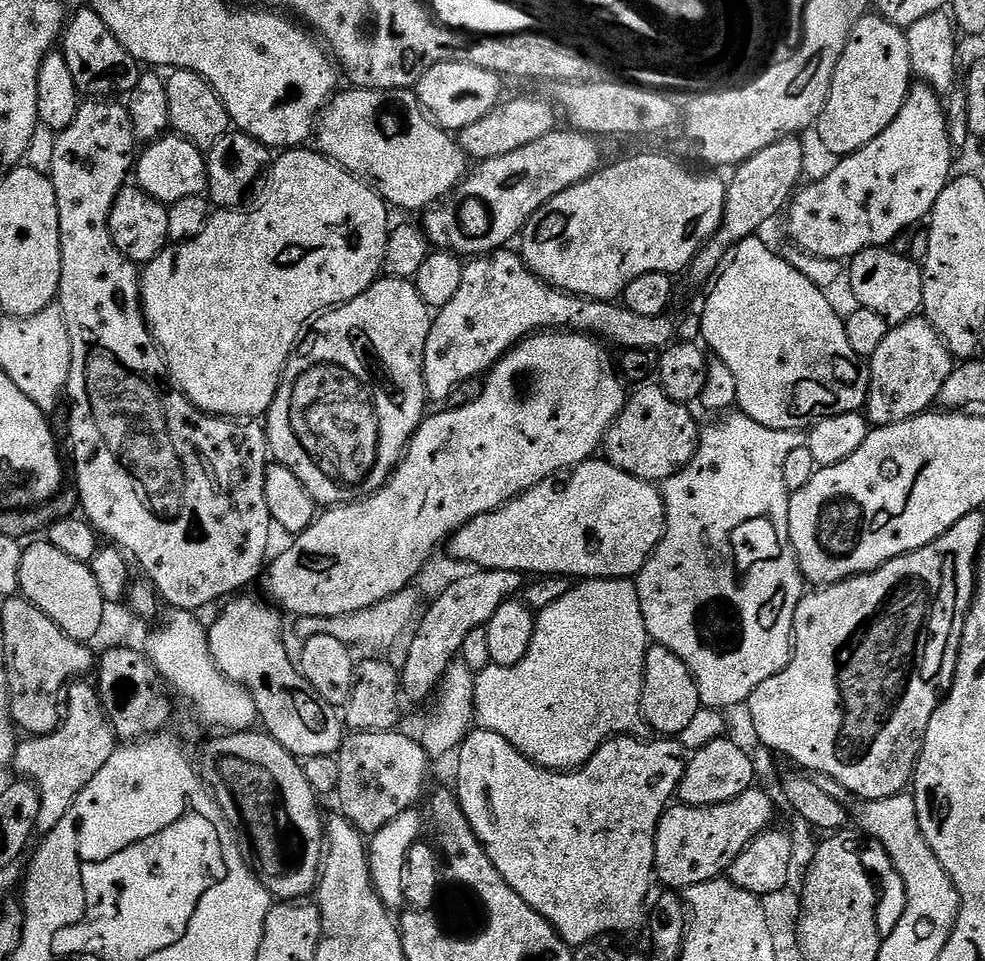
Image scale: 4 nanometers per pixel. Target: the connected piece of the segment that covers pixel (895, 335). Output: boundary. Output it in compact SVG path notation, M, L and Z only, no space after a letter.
M913 318L889 327L886 338L882 338L882 346L874 350L866 368L869 425L897 424L929 411L939 401L942 386L946 378L950 378L953 367L952 353L927 320Z

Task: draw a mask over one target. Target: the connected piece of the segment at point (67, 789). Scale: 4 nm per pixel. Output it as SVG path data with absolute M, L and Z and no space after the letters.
M72 682L67 685L68 708L66 704L66 711L63 713L59 728L53 730L49 736L21 739L16 745L16 753L12 756L11 771L16 771L17 777L33 784L36 792L40 795L38 818L36 819L36 832L40 834L52 832L54 826L58 826L58 822L62 822L62 818L66 818L66 814L72 803L78 798L78 794L82 794L82 790L92 781L94 774L98 774L98 770L102 770L102 766L106 766L106 762L110 762L110 758L118 747L116 731L104 713L104 707L100 705L99 691L91 683L88 683L89 685L80 683L84 682Z

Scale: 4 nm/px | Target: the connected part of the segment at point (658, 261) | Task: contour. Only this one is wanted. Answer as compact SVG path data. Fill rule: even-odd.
M644 152L641 156L628 156L625 160L620 160L617 164L601 167L592 176L587 176L582 182L570 186L570 190L562 190L550 202L543 204L535 214L528 220L523 232L518 237L519 255L524 258L524 265L528 271L538 277L539 280L545 280L552 288L558 288L561 292L571 292L574 296L582 296L590 300L615 301L626 290L634 278L641 274L654 274L655 272L666 272L677 274L691 265L694 257L700 253L700 249L716 235L720 228L720 223L724 217L724 189L725 181L719 180L716 176L707 176L704 172L691 172L684 164L679 164L676 160L671 160L668 156L655 156L652 152Z

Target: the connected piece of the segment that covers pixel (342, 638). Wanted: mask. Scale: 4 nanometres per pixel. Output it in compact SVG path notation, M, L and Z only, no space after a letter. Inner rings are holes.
M412 586L403 588L398 594L370 606L366 610L358 610L345 616L298 616L291 622L292 632L300 642L314 638L318 634L330 634L338 638L338 642L349 646L365 644L368 648L388 648L404 631L413 627L418 613L421 611L422 597ZM417 611L417 614L416 614ZM408 628L408 629L407 629Z

